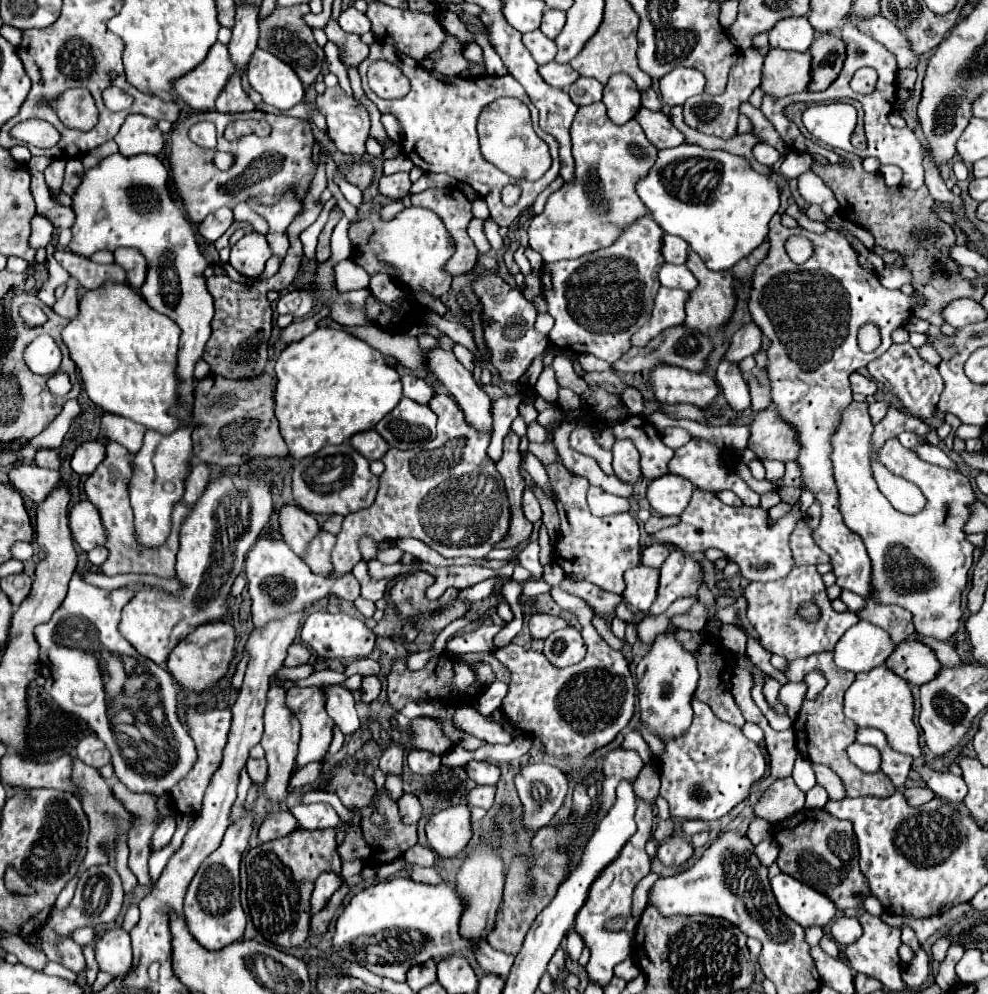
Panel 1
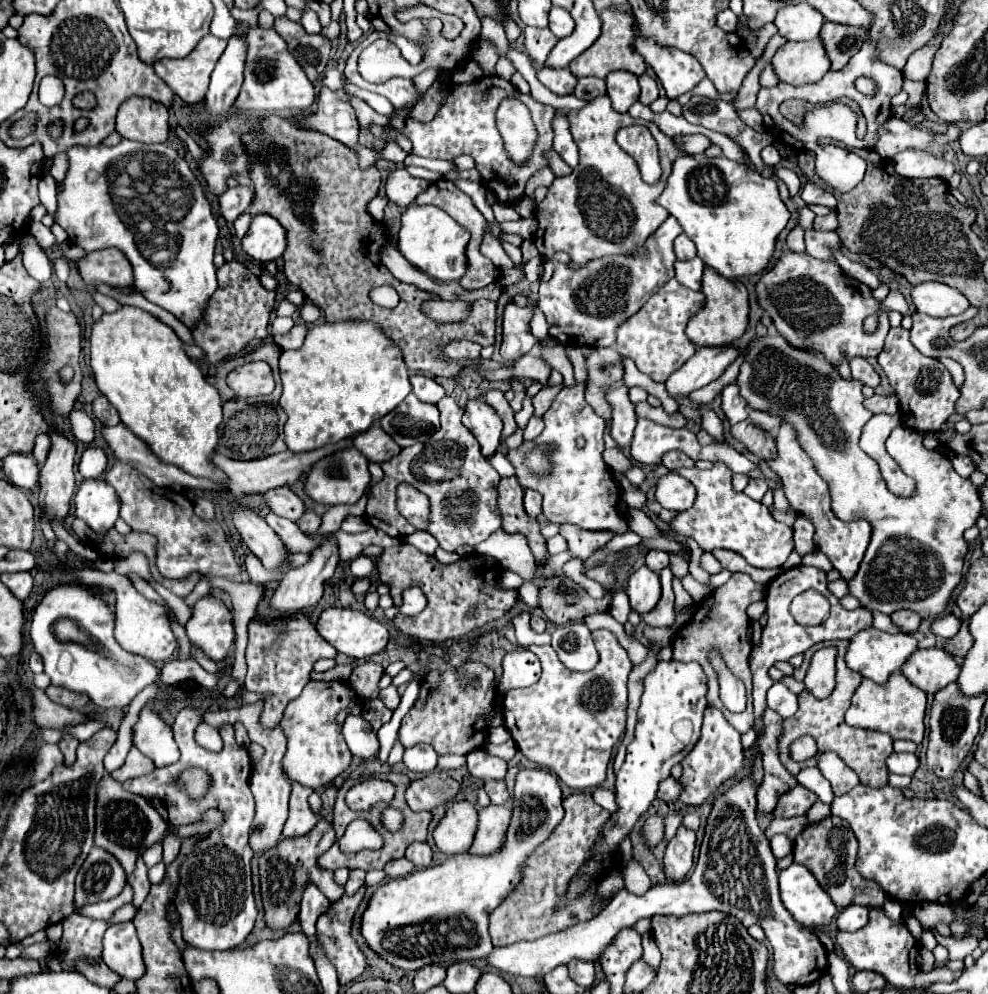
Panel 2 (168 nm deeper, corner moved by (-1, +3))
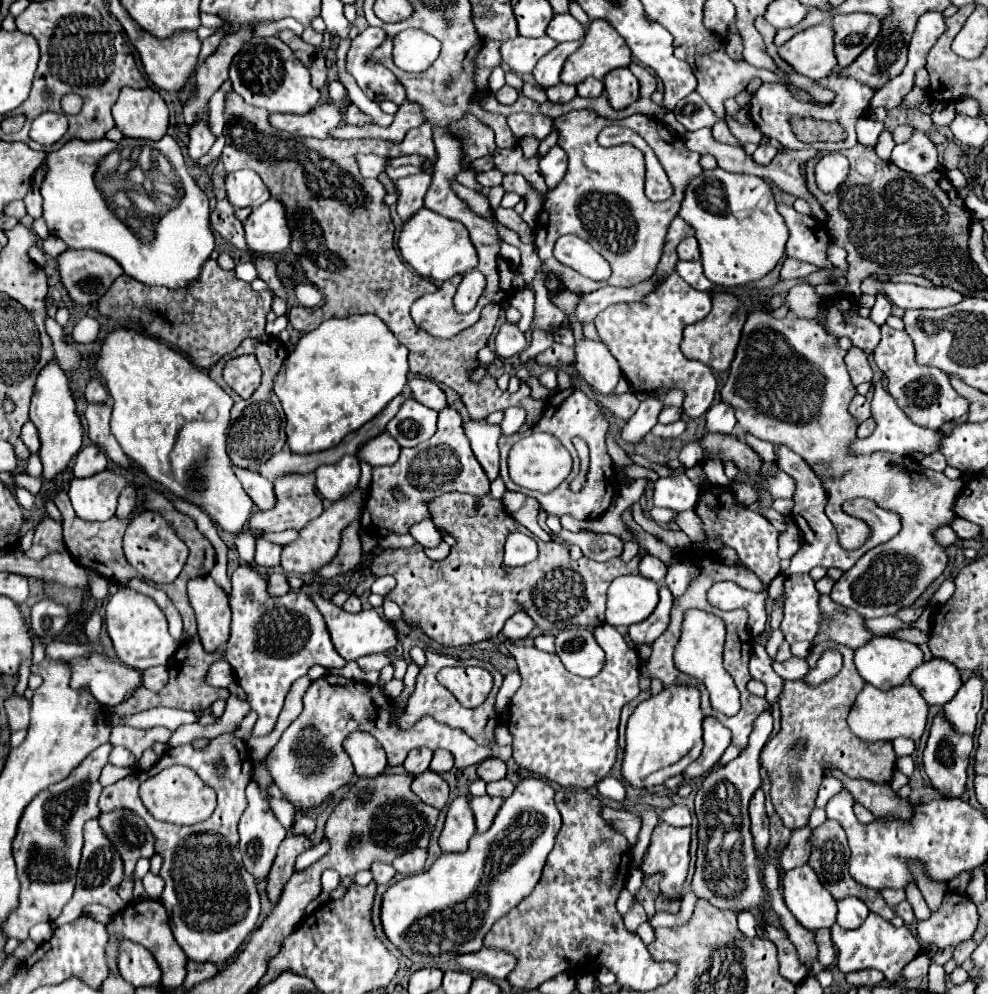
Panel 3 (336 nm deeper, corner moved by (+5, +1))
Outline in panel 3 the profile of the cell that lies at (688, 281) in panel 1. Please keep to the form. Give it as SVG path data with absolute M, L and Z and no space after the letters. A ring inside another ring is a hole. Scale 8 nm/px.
M678 262L676 264L676 274L684 282L692 284L696 290L712 290L714 288L714 284L704 276L700 262Z

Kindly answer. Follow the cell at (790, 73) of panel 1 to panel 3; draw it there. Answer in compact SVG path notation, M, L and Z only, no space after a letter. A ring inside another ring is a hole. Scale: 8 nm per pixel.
M818 24L792 36L784 46L778 48L778 54L794 68L796 74L820 80L836 68L832 38L832 26Z

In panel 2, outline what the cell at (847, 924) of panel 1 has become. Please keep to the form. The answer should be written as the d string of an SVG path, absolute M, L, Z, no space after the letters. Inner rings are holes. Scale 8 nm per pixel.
M856 904L846 906L838 914L836 922L838 922L838 930L848 930L848 932L860 930L868 922L868 908L866 906L856 906Z

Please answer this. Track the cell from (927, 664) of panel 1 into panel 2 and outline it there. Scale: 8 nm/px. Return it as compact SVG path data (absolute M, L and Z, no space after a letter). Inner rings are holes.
M920 648L902 666L902 674L926 694L936 694L960 676L960 666L942 648Z

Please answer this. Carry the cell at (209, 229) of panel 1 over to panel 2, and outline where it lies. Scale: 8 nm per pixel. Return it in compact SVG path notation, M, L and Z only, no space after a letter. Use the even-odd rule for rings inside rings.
M238 184L234 188L228 188L220 196L220 212L226 218L226 222L232 224L242 212L246 212L250 208L252 200L254 200L254 188Z

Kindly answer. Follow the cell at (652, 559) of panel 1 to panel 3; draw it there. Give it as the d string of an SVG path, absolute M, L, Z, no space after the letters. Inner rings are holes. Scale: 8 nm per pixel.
M646 554L642 560L640 560L640 574L654 580L654 582L662 582L664 576L666 576L666 566L660 558L652 556L652 554Z

